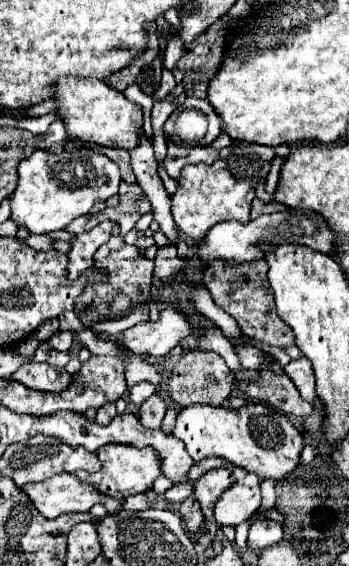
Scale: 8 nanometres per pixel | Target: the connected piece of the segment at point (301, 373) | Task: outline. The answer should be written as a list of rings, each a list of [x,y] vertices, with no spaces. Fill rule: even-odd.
[[[306,358],[292,360],[284,368],[284,372],[286,372],[286,376],[292,378],[292,382],[296,384],[296,388],[300,390],[300,394],[302,394],[304,400],[314,402],[318,398],[316,396],[316,378],[314,378],[312,366],[310,366],[310,360],[306,360]]]

